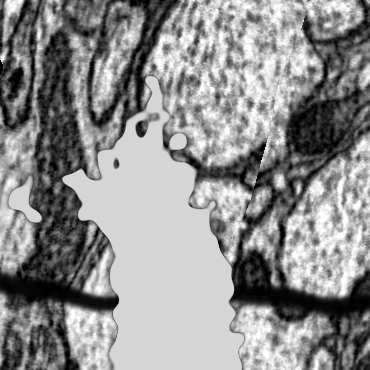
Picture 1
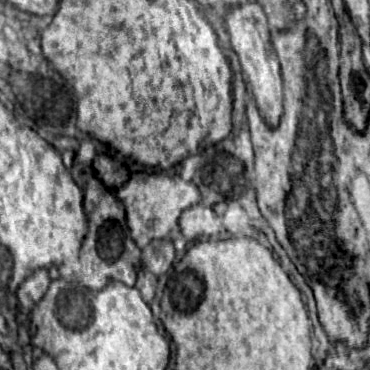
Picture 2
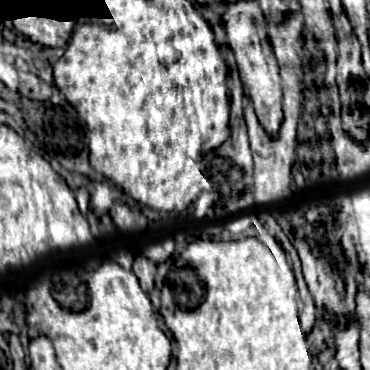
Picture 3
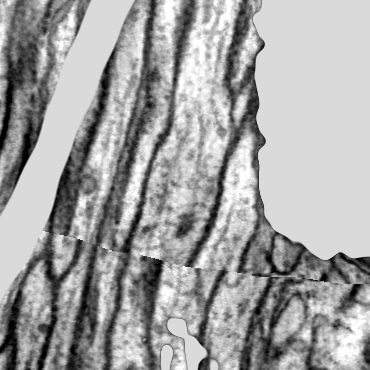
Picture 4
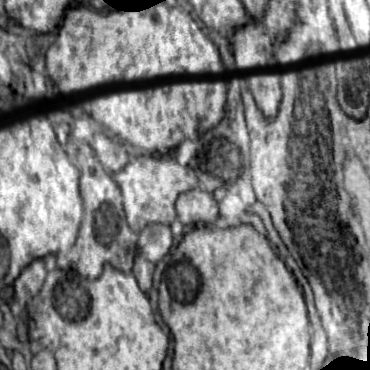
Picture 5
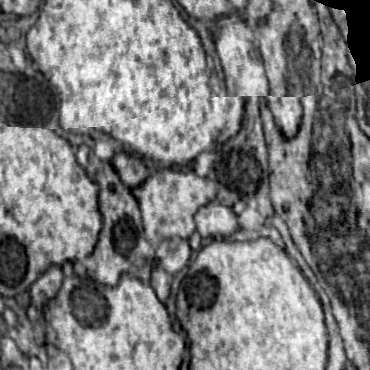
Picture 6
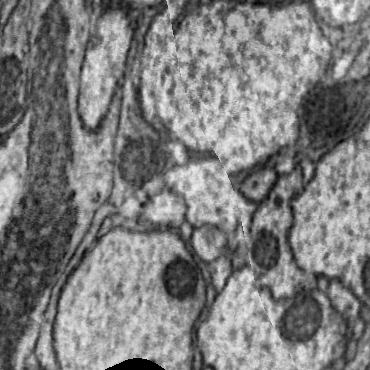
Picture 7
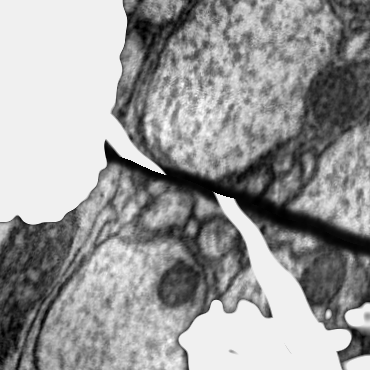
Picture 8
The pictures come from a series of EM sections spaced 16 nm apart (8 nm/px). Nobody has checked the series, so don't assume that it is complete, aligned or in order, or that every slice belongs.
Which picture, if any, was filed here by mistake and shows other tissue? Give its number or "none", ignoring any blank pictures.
4

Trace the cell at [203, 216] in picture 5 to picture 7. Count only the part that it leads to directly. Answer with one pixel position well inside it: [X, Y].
[164, 209]

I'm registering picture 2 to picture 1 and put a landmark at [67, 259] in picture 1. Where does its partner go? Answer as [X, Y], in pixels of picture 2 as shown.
[304, 251]

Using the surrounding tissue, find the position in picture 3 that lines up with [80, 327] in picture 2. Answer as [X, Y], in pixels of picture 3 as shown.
[77, 310]

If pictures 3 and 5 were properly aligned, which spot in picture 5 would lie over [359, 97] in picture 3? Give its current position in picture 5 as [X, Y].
[356, 73]

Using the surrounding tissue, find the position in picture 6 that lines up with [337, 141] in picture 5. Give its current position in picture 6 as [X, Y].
[357, 160]

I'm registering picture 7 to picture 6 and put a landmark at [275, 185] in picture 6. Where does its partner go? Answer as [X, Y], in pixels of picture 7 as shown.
[106, 174]

